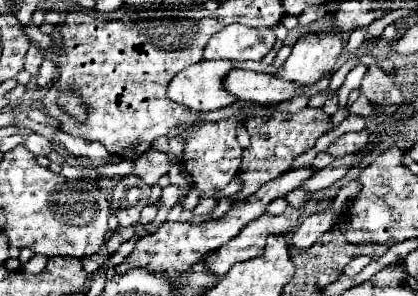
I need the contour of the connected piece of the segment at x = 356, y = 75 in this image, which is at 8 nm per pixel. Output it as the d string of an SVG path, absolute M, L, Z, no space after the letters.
M358 64L348 73L343 85L337 91L339 108L345 107L350 93L355 89L359 89L367 69L366 65Z

